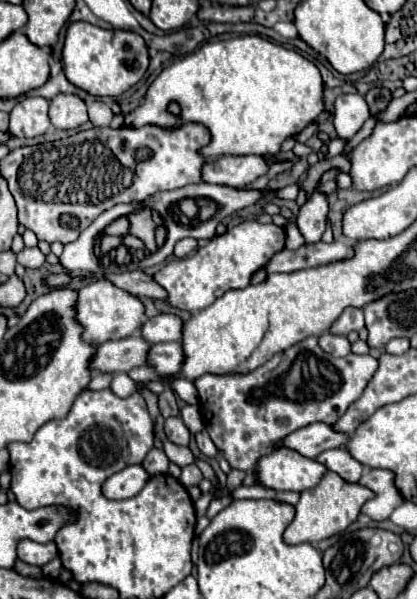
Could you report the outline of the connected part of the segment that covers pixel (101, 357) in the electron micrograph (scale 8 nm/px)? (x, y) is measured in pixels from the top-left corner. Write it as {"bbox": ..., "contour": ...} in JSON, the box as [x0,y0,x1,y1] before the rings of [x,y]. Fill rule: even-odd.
{"bbox":[92,336,150,372],"contour":[[[128,336],[116,342],[104,342],[98,346],[92,368],[100,372],[128,372],[138,366],[148,364],[150,342],[138,336]]]}

